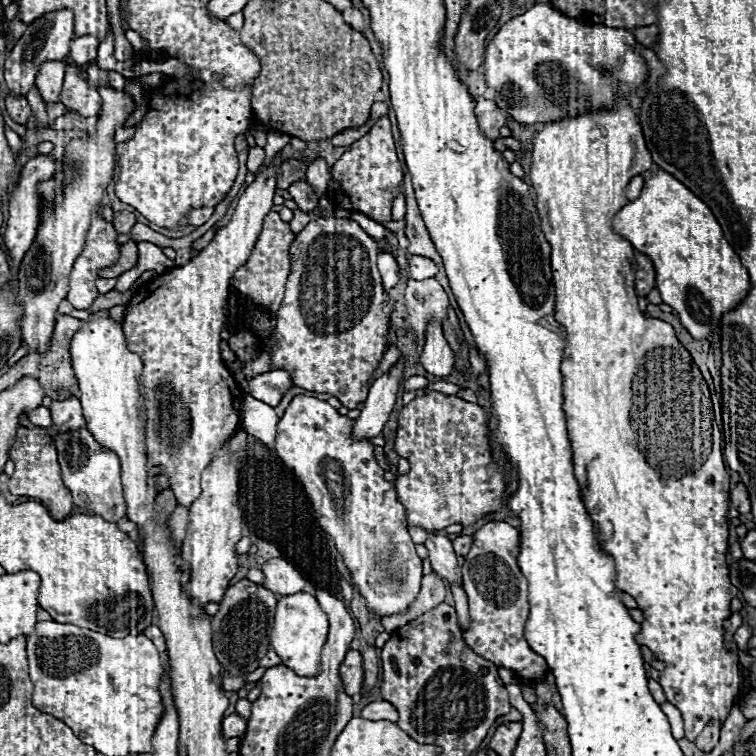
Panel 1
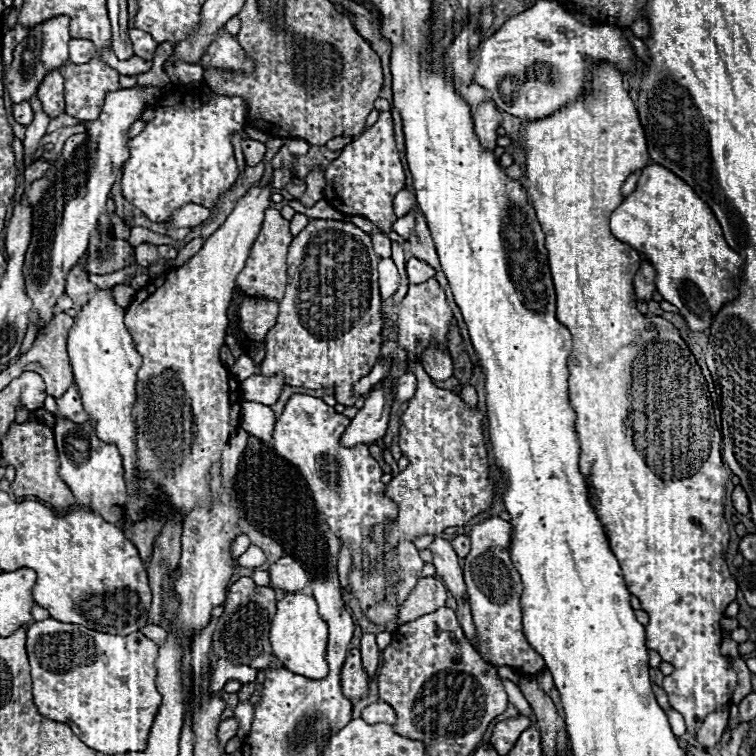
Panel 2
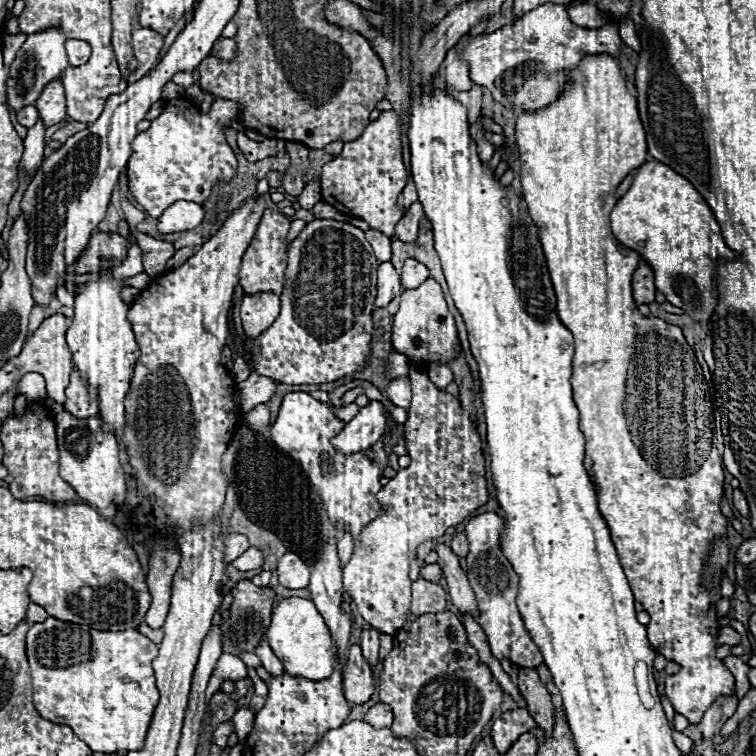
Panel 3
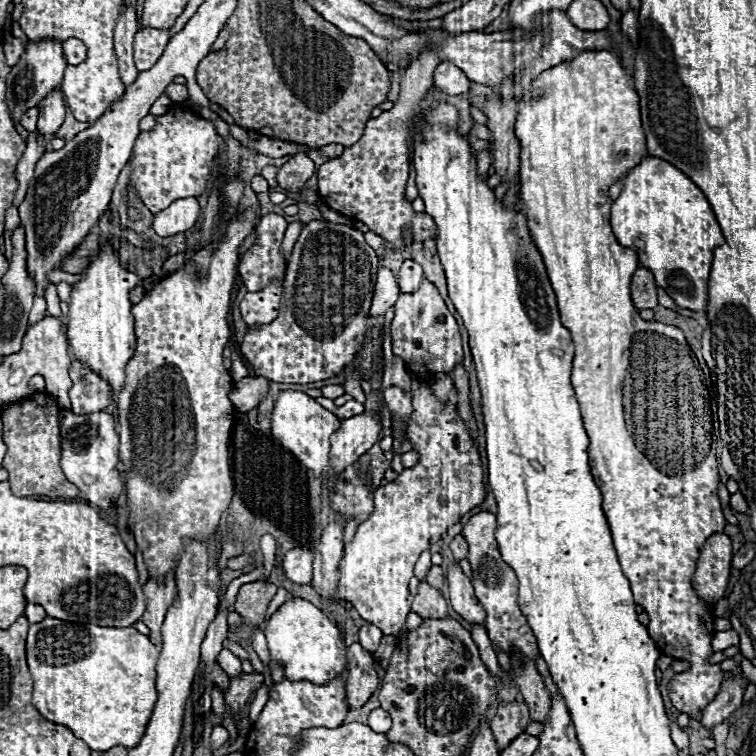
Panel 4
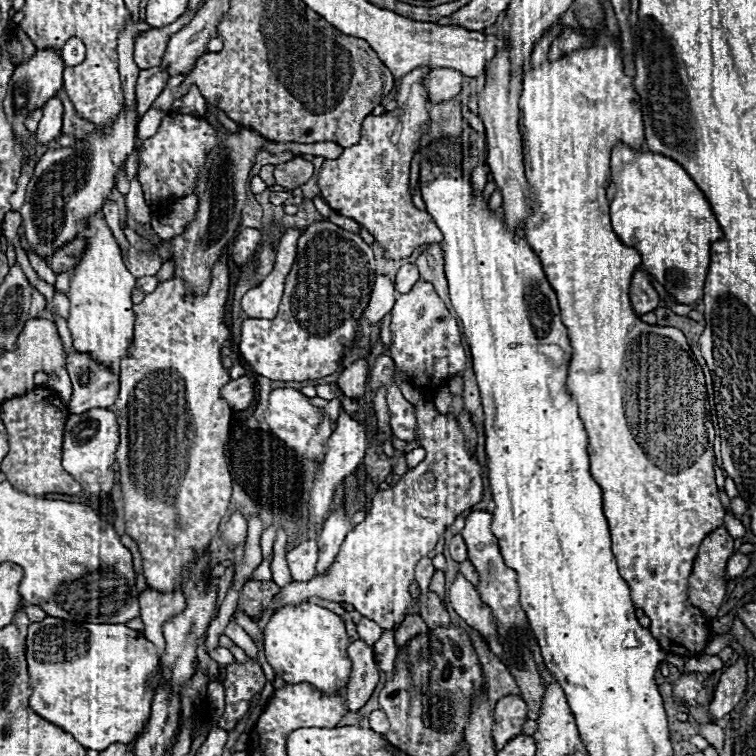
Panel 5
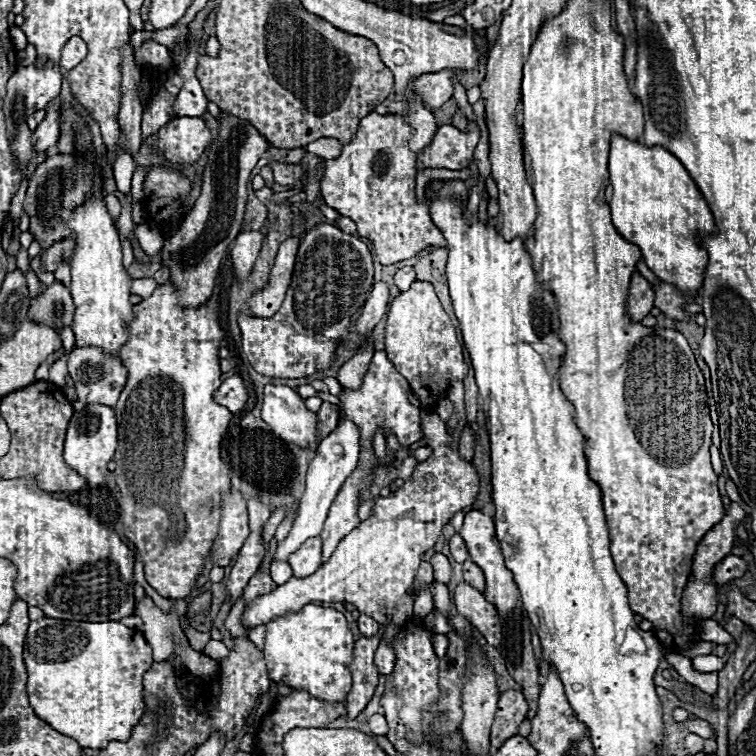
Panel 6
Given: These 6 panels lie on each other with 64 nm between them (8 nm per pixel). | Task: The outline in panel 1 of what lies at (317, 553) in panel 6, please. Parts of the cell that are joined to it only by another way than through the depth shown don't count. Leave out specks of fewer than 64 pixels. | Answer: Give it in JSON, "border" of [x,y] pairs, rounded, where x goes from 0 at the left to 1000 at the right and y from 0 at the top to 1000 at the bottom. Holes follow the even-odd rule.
{"border":[[[362,738],[347,746],[347,757],[352,762],[349,778],[368,783],[373,788],[378,786],[392,786],[402,778],[405,767],[399,759],[392,754],[392,749],[376,738]]]}

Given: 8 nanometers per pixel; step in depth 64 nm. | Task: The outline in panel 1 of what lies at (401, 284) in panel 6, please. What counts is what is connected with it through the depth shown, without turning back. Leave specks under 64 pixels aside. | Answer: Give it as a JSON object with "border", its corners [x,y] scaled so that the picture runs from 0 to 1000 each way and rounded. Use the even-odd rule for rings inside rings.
{"border":[[[542,341],[540,347],[540,357],[542,357],[542,368],[545,370],[563,370],[563,368],[574,368],[579,360],[579,352],[574,347],[569,347],[566,341]]]}

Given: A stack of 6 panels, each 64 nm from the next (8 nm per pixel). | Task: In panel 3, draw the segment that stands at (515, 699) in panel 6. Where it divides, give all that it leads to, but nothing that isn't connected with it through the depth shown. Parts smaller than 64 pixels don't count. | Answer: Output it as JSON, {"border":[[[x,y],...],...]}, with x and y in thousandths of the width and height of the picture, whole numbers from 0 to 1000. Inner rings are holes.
{"border":[[[696,937],[664,942],[661,950],[656,950],[651,958],[653,987],[659,989],[661,997],[667,997],[677,987],[677,981],[683,981],[690,971],[701,968],[706,960],[709,960],[709,955],[704,952],[704,947],[698,944]]]}

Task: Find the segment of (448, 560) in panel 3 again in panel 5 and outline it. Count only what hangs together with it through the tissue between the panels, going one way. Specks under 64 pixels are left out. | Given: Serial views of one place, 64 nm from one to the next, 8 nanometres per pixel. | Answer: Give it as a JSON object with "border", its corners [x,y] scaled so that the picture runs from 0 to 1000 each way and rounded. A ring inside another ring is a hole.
{"border":[[[603,762],[593,788],[595,788],[595,796],[598,796],[603,812],[611,820],[616,820],[619,828],[630,831],[643,844],[643,849],[648,852],[651,862],[664,868],[664,852],[659,849],[656,823],[653,823],[651,807],[635,794],[632,780],[616,765]]]}

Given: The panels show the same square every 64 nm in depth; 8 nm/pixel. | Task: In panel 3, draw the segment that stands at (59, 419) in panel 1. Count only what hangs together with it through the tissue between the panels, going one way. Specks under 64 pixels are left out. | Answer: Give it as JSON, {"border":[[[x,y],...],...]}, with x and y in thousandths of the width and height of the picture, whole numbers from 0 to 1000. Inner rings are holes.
{"border":[[[98,487],[95,489],[95,505],[87,513],[87,534],[85,542],[98,548],[101,553],[116,553],[130,548],[130,532],[124,529],[127,516],[106,497],[106,492]]]}

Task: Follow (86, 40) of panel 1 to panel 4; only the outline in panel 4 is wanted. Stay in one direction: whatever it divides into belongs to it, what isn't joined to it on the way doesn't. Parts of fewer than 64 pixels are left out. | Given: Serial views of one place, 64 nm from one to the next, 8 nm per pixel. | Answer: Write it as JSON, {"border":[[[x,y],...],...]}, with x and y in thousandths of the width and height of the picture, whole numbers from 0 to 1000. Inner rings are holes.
{"border":[[[90,50],[87,56],[82,56],[82,63],[85,63],[85,74],[87,74],[90,85],[101,87],[101,85],[108,85],[114,79],[114,61],[108,53]]]}

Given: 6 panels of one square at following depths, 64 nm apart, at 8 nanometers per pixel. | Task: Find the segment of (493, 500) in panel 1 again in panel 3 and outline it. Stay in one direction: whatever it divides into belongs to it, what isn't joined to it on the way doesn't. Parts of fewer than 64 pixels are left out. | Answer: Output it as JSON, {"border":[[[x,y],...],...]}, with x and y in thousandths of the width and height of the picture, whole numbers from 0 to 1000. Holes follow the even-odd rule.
{"border":[[[542,487],[542,503],[548,524],[540,542],[540,556],[532,561],[532,571],[545,614],[534,622],[526,622],[526,627],[497,653],[505,677],[479,698],[476,712],[468,717],[468,730],[455,749],[455,783],[463,786],[463,791],[474,802],[476,815],[487,825],[500,831],[505,839],[516,841],[521,841],[537,825],[545,772],[540,757],[542,743],[553,730],[553,722],[563,714],[577,714],[587,709],[587,704],[595,696],[606,696],[616,683],[622,683],[622,677],[627,677],[632,669],[640,669],[646,661],[638,587],[627,566],[627,558],[608,540],[606,526],[601,526],[593,519],[582,519],[561,492]]]}

